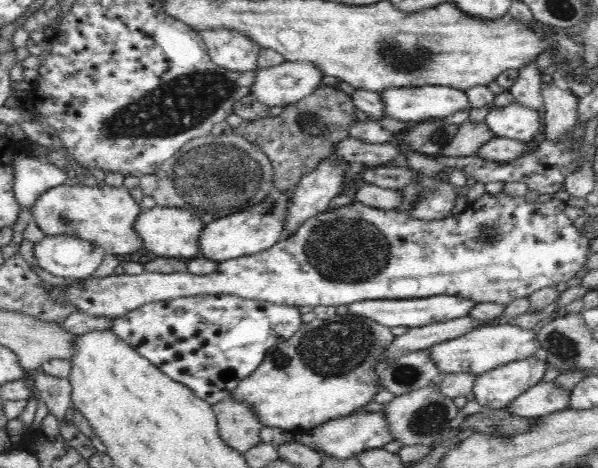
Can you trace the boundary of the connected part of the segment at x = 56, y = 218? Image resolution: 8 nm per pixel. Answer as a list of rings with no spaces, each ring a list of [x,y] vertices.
[[[61,184],[40,194],[31,207],[31,214],[40,230],[48,236],[78,237],[103,248],[105,254],[117,256],[136,252],[143,247],[142,239],[134,228],[136,219],[143,210],[124,185],[90,187]]]

